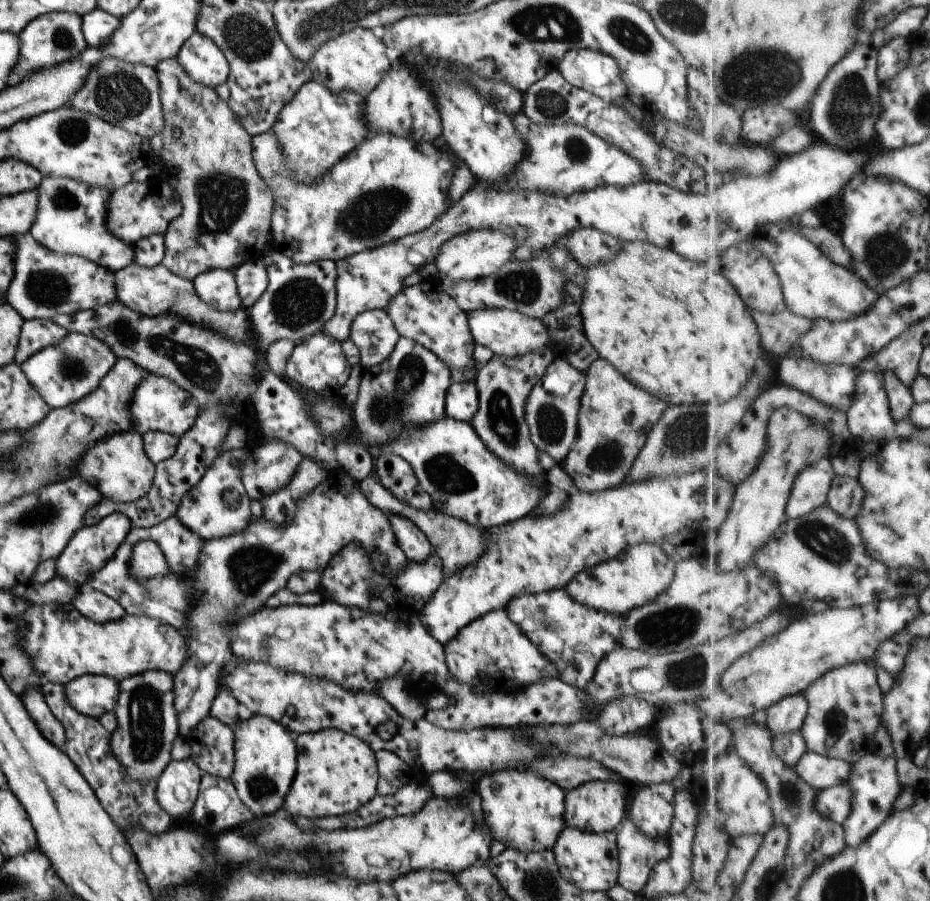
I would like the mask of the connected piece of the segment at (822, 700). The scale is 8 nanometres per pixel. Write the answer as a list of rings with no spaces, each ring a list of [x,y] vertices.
[[[876,659],[847,664],[830,671],[807,690],[811,710],[803,732],[810,751],[850,763],[869,755],[867,746],[875,741],[886,712],[886,695],[878,680],[879,664]]]

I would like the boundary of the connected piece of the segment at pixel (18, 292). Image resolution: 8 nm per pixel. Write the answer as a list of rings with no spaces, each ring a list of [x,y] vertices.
[[[29,231],[14,238],[14,275],[5,297],[25,320],[49,320],[56,314],[96,309],[117,299],[114,272],[77,255],[53,252],[39,244]]]

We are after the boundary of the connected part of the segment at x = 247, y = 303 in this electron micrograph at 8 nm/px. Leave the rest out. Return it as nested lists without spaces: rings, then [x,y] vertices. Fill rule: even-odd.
[[[258,259],[238,266],[234,272],[242,307],[252,307],[264,295],[269,284],[265,265]]]

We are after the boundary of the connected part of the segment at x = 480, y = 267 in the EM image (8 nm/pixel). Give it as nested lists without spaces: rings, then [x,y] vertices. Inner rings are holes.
[[[494,228],[469,231],[442,244],[434,263],[445,281],[479,280],[494,275],[509,263],[516,248],[517,243],[512,236],[506,236]]]

